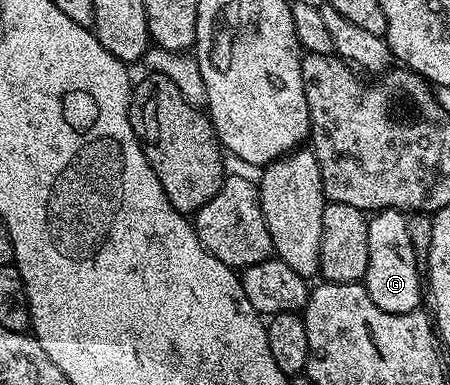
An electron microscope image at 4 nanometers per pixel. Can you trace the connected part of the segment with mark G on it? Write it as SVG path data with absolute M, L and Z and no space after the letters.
M393 208L375 213L368 221L370 262L366 266L362 283L374 306L390 314L406 314L421 307L422 268L414 258L414 246L410 246L410 234L406 231L407 221L408 216L405 213Z

